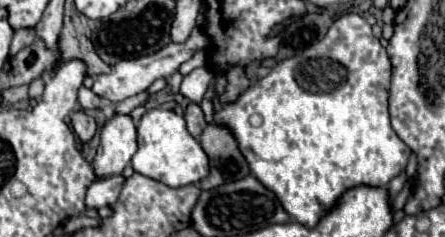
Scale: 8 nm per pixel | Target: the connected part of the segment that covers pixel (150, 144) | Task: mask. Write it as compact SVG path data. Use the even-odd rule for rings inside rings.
M156 107L142 115L136 129L138 151L132 157L132 167L136 173L162 181L168 187L198 183L208 175L208 157L204 157L204 149L200 149L200 143L188 133L184 117L176 115L170 109Z

